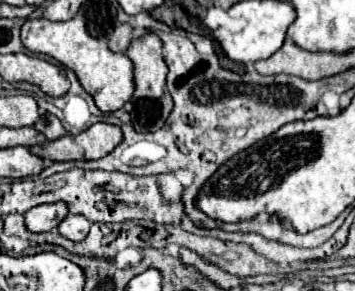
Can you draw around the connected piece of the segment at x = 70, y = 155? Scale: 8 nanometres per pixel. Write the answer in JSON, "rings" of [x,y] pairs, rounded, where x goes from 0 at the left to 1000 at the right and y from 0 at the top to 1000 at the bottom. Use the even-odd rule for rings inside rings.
{"rings":[[[276,423],[225,464],[180,464],[158,485],[130,485],[85,519],[130,553],[259,553],[287,546],[344,491],[344,450],[327,430]]]}

